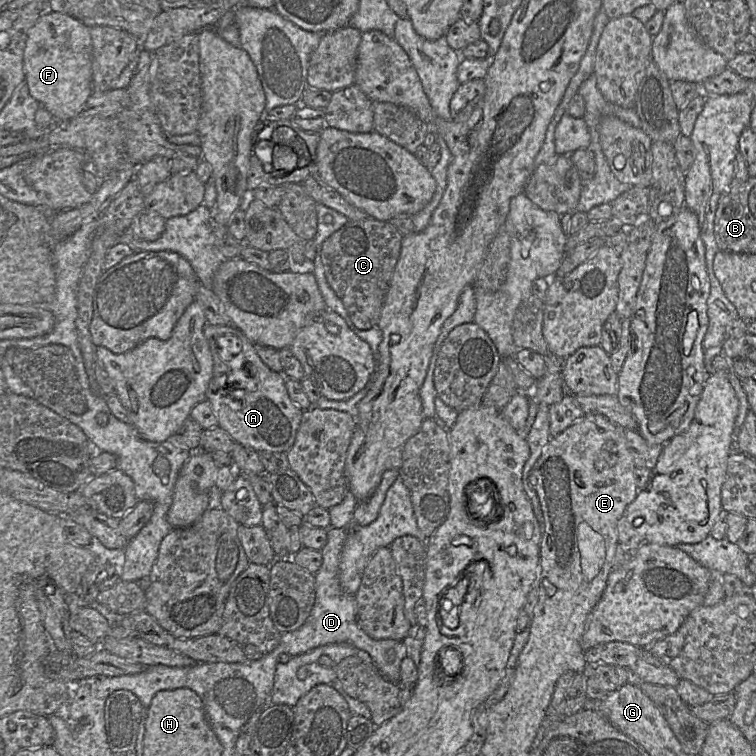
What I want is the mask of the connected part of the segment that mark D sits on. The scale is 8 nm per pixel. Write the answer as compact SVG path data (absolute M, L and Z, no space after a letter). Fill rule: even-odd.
M351 526L327 528L327 541L320 550L322 563L314 574L315 602L305 623L298 629L286 632L281 636L281 647L278 654L287 653L297 656L307 651L331 643L349 643L359 650L366 651L380 674L393 683L400 683L400 666L402 660L407 656L407 648L404 641L392 639L375 640L363 631L356 621L356 598L355 595L343 591L339 581L339 562L344 542ZM394 649L396 657L390 663L387 651Z

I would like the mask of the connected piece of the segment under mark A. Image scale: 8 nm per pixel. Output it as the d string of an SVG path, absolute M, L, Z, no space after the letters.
M206 324L203 329L213 357L213 376L206 399L218 418L218 426L236 442L256 452L286 453L294 444L303 410L289 397L283 373L272 371L255 350L255 346L233 325Z

